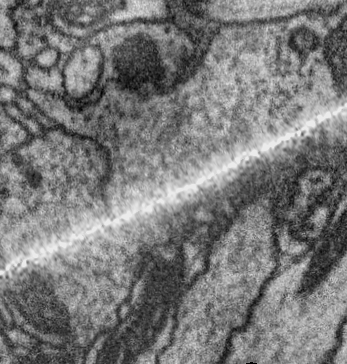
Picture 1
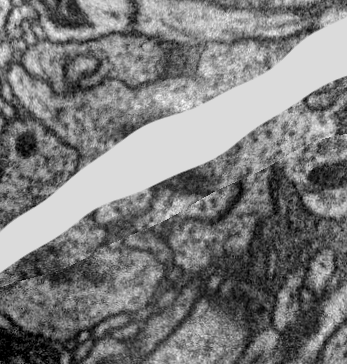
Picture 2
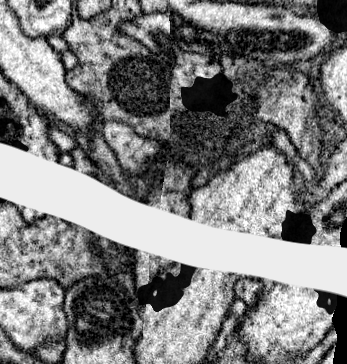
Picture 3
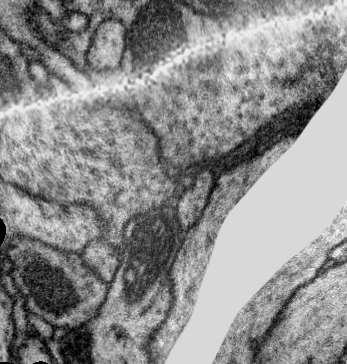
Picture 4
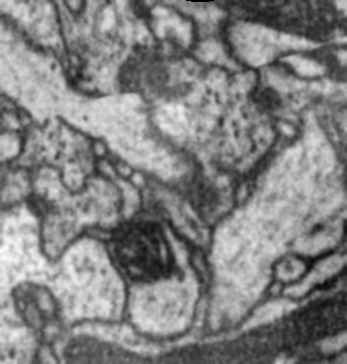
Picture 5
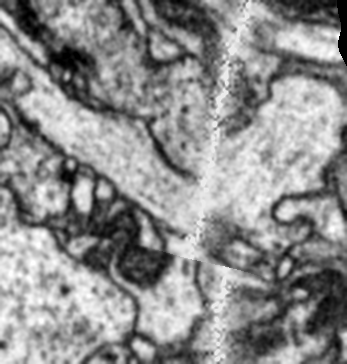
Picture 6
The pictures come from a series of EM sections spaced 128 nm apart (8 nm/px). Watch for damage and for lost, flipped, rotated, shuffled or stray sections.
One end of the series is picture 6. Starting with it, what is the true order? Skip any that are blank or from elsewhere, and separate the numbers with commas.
6, 5, 3, 4, 1, 2

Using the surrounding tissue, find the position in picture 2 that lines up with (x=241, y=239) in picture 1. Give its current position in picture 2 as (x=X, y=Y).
(x=238, y=282)

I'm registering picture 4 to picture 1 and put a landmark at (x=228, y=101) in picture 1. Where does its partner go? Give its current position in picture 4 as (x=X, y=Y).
(x=252, y=71)

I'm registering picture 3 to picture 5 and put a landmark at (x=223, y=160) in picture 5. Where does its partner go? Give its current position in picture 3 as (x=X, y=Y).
(x=192, y=140)

